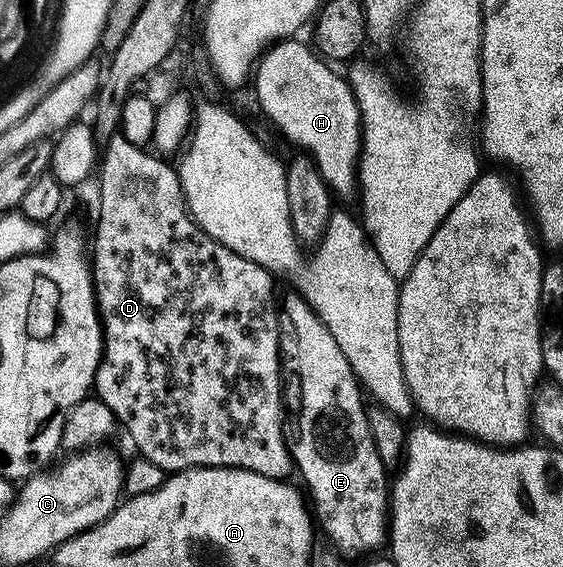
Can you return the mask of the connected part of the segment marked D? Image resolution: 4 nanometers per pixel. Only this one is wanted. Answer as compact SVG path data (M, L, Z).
M121 131L114 133L105 146L104 152L100 157L100 173L102 169L102 182L96 185L96 203L98 199L98 230L94 233L94 241L92 237L92 276L94 279L94 297L98 301L98 316L102 318L102 361L98 364L98 370L94 376L92 386L93 392L96 394L99 401L105 403L108 408L114 413L115 422L119 426L126 428L126 433L130 436L130 441L139 449L141 460L151 461L156 463L156 467L160 467L167 474L179 473L182 469L192 469L195 467L217 467L220 469L247 469L253 473L259 473L265 477L276 477L279 479L289 478L289 473L292 473L292 458L288 448L288 437L282 434L282 361L284 365L284 357L278 354L278 329L280 333L280 313L276 308L276 297L274 301L274 281L270 278L271 270L264 265L257 265L252 259L244 259L236 251L232 251L228 247L224 247L216 239L212 239L196 224L193 217L190 215L190 208L186 206L186 197L182 194L182 184L178 179L178 170L173 164L161 165L154 157L149 157L146 154L147 150L140 145L134 145Z

